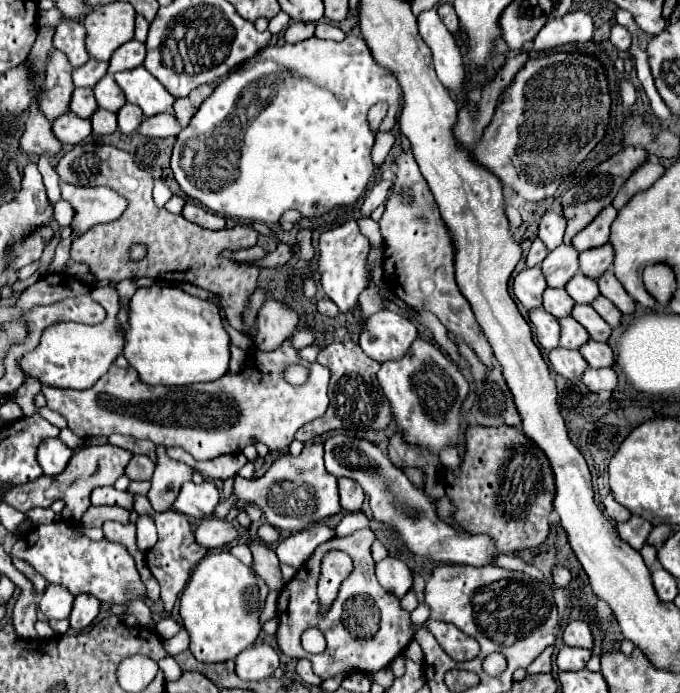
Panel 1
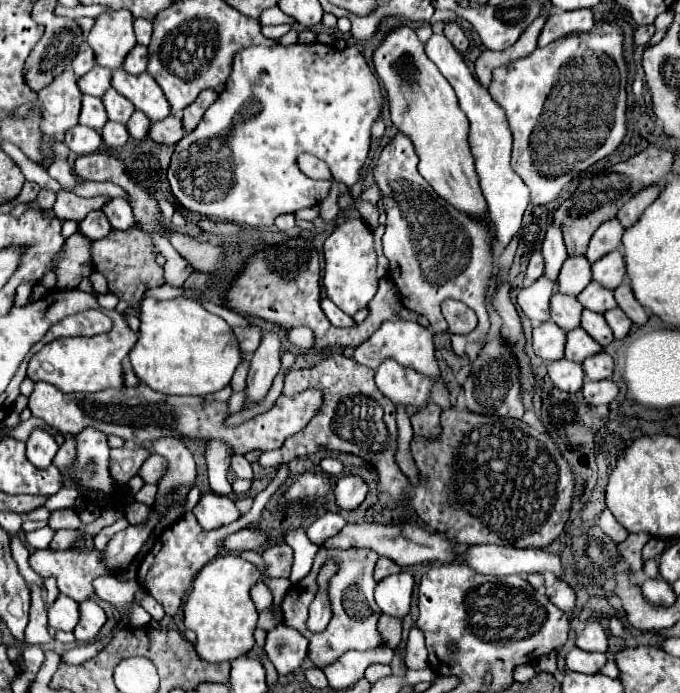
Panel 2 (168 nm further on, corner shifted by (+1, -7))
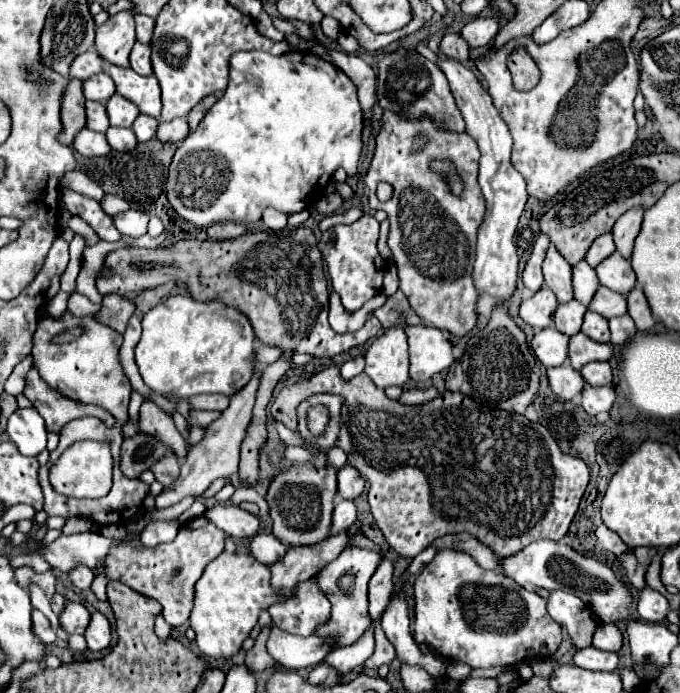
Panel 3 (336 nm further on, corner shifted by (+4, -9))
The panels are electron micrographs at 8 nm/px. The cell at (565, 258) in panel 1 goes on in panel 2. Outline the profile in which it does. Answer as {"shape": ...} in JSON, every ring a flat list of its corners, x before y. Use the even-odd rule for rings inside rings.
{"shape":[[569,257,563,263,563,271,559,275,557,289,561,293,577,297,591,281,593,281,593,277,591,277,591,263,585,257]]}

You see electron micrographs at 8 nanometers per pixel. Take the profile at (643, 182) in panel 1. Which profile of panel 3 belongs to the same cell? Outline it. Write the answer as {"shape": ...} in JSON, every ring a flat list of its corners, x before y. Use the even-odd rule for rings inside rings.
{"shape":[[640,207,628,209,624,215,620,215,620,219,612,227,612,235,614,235,616,249,626,259,632,255,634,239,636,239,638,231,640,231,640,225,642,225,642,215,644,215,644,209,640,209]]}

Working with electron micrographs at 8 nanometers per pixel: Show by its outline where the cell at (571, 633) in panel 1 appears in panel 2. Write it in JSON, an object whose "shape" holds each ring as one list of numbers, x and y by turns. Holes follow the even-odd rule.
{"shape":[[589,623,577,637,577,647,583,651,607,651,609,633,601,623]]}

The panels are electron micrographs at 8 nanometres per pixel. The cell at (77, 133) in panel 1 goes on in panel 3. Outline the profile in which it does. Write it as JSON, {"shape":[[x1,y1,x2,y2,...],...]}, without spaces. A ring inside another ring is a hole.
{"shape":[[82,129,74,137,72,147,74,147,74,151,78,151,84,157,102,157,102,155,108,155,108,151,110,151,110,145,108,145,104,133,96,133,90,129]]}

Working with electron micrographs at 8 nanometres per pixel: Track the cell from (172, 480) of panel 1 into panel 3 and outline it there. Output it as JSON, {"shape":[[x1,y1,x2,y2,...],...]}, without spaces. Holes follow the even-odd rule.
{"shape":[[146,401,140,407,140,431,148,433,148,435,156,437,158,441,162,441,164,445,168,445,168,453,176,455,178,461,184,463,184,459,188,455,188,449,186,449,186,443,184,443,182,435,174,427,172,417,166,415,160,407,156,407,150,401]]}

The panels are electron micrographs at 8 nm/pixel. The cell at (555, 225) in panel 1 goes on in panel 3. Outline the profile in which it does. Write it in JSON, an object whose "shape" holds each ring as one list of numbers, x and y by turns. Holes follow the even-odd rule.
{"shape":[[554,245,548,247,546,251,546,259,542,265,544,271,544,281,546,285,556,293,560,303,566,303,572,299,572,273,570,273,570,265,564,257,560,257,558,249]]}

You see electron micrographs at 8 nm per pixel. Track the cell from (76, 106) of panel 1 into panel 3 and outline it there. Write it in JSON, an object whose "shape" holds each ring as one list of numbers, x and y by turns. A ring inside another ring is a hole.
{"shape":[[86,101,86,127,98,133,104,133,110,127,106,107,98,101]]}

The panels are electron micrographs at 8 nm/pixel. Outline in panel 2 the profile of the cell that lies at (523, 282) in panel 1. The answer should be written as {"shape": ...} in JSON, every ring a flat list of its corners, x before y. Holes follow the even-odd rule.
{"shape":[[539,277,531,287,519,291,517,303,535,325,549,321,549,299,553,295,553,289,555,283,551,283,547,277]]}

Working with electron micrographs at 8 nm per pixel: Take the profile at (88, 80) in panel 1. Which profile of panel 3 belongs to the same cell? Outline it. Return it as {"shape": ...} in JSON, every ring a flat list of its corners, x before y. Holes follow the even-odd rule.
{"shape":[[98,73,96,77,88,77,88,81,84,81,84,97,86,99,106,103,114,95,114,91,116,91,114,81,106,73]]}

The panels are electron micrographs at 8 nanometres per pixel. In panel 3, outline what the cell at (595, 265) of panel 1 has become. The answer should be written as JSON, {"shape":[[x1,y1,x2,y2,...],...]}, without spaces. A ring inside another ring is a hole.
{"shape":[[614,251,610,257,606,257,598,267,596,267,600,285,618,291,622,295,626,295,634,285,636,285,636,277,632,271,632,265,628,259,624,259,618,251]]}

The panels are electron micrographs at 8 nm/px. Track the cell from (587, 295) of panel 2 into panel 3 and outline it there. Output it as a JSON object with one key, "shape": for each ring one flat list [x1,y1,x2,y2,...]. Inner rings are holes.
{"shape":[[598,287,588,309,604,315,606,319,616,317,616,315,624,315,626,313,626,297,608,289,608,287]]}

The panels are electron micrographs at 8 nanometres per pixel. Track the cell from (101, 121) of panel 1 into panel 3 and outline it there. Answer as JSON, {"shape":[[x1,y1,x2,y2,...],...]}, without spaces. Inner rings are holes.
{"shape":[[110,127,106,131,106,139,110,143,110,147,114,151,132,151,136,147,136,137,134,137,134,131,132,129,116,129,116,127]]}

